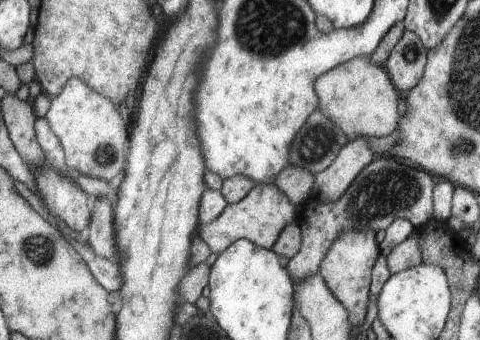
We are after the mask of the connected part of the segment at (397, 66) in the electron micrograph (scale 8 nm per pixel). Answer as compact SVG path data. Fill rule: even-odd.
M412 30L404 32L402 39L395 45L385 68L400 91L410 92L419 84L426 71L427 50L422 38Z

